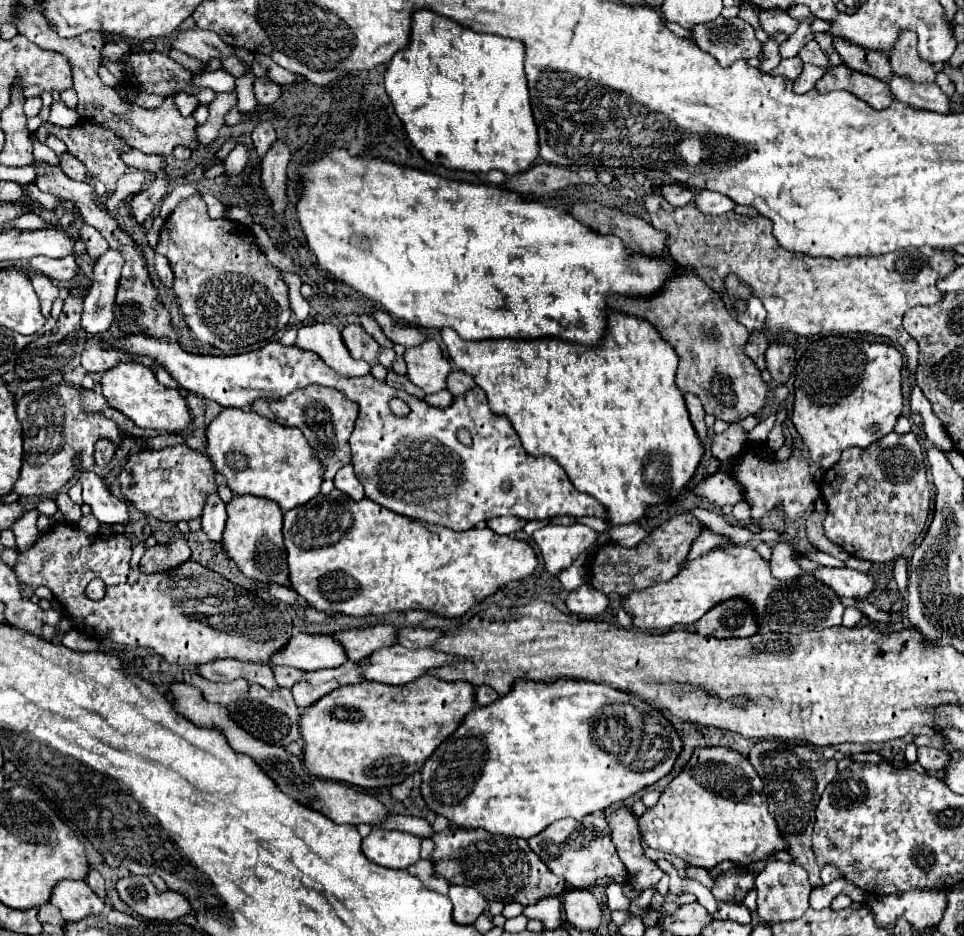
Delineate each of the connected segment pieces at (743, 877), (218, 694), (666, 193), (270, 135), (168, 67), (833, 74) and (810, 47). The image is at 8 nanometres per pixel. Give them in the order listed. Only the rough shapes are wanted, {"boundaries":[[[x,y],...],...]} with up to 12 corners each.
{"boundaries":[[[737,868],[719,874],[713,896],[719,902],[741,904],[755,888],[757,872]],[[191,670],[183,682],[197,686],[207,702],[235,702],[249,690],[249,682],[211,682]],[[679,182],[663,184],[661,194],[671,206],[691,202],[693,190]],[[259,122],[251,134],[263,158],[277,142],[271,122]],[[135,52],[127,78],[147,94],[217,94],[191,84],[193,74],[165,52]],[[829,68],[815,84],[821,94],[847,90],[875,110],[893,102],[887,82],[849,70]],[[815,40],[799,50],[803,62],[829,68],[829,58]]]}

